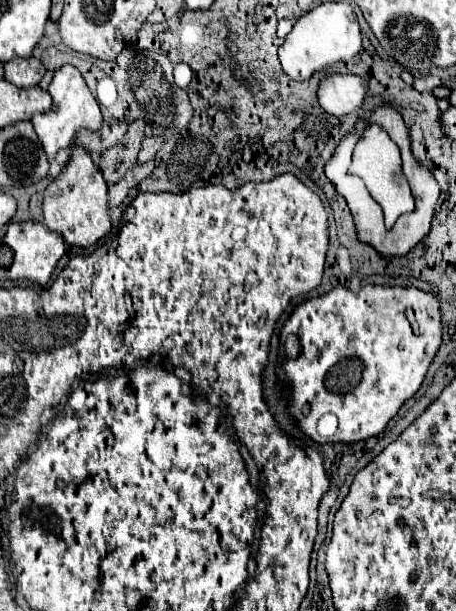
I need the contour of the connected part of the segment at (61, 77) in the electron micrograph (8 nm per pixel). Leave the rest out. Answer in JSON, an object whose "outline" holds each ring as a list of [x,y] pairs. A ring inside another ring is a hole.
{"outline":[[[61,66],[53,80],[51,80],[51,90],[49,90],[51,98],[53,98],[53,106],[49,112],[45,114],[35,114],[31,118],[31,124],[43,144],[43,150],[47,154],[47,158],[55,158],[55,154],[59,150],[65,150],[79,128],[89,128],[89,130],[99,130],[103,120],[101,120],[101,110],[99,110],[99,104],[95,100],[95,96],[91,94],[91,90],[87,88],[81,72],[75,68],[75,66]]]}

